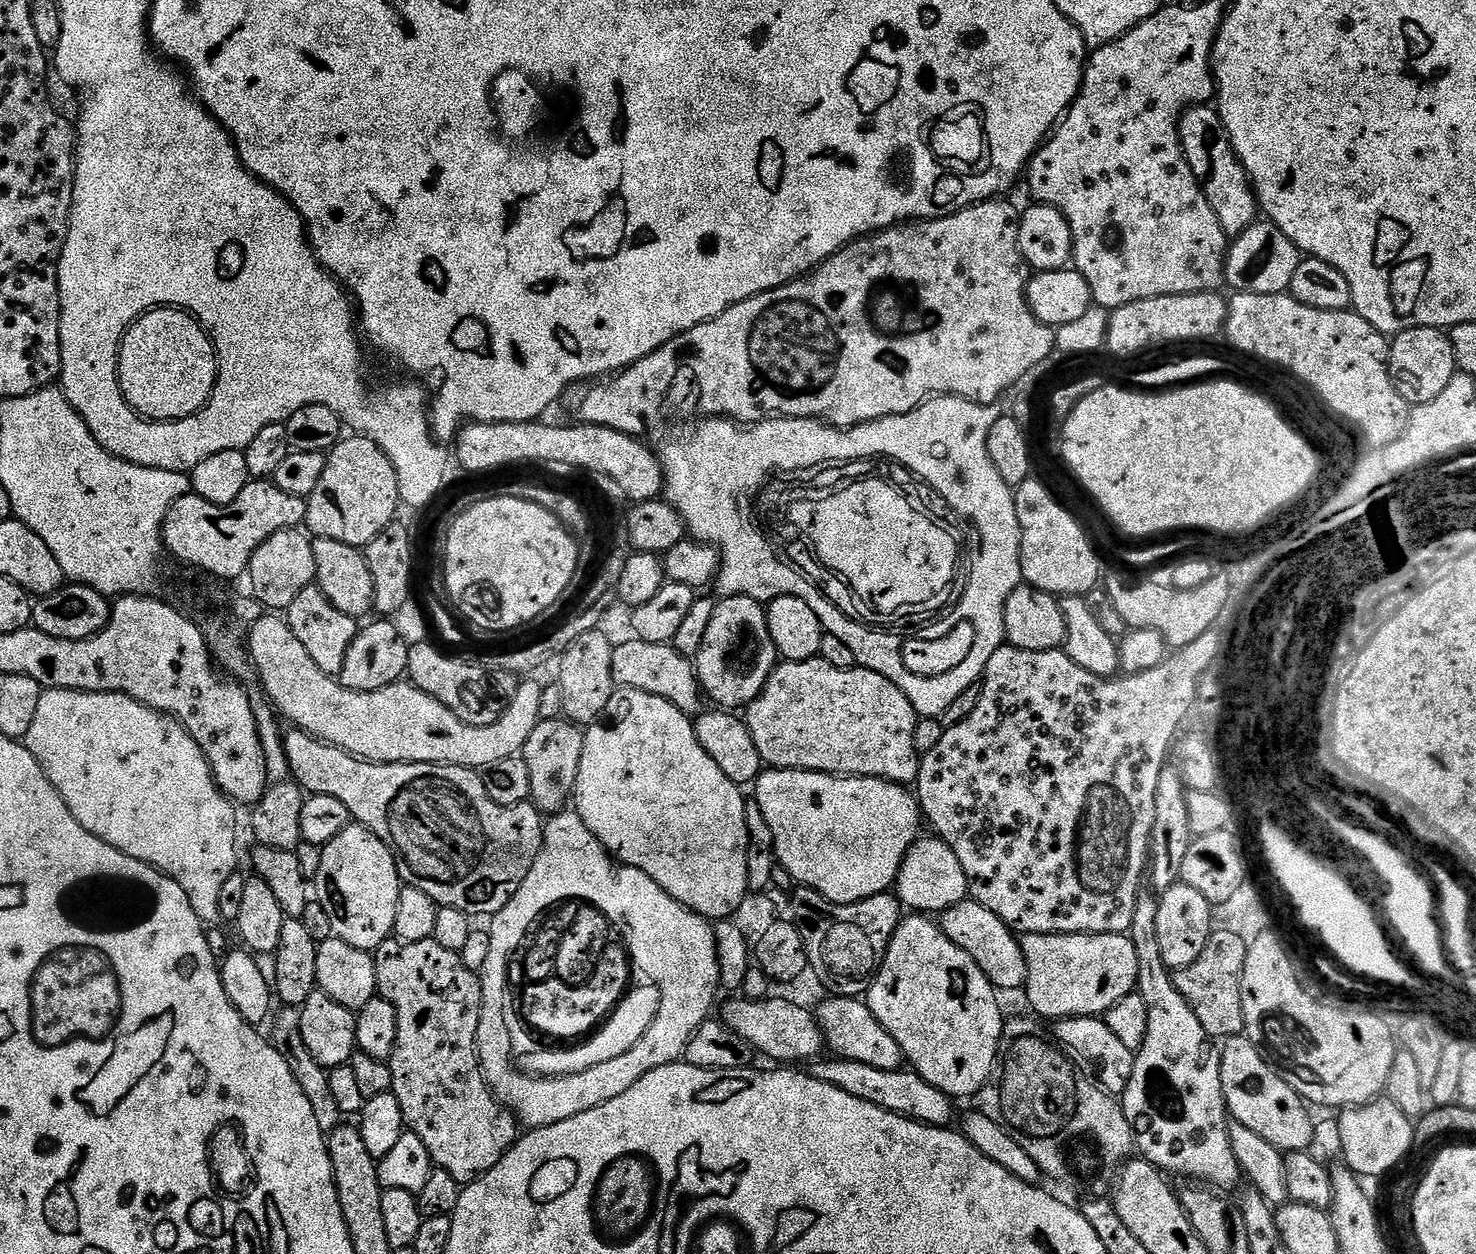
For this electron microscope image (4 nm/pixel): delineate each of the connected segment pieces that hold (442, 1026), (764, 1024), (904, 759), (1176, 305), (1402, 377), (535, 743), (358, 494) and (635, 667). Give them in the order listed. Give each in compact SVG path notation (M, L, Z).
M389 938L386 942L382 942L382 946L376 949L374 953L376 962L376 990L383 999L386 999L396 1007L398 1014L398 1038L396 1045L392 1051L392 1090L391 1092L398 1098L398 1102L402 1106L402 1114L407 1131L418 1134L418 1138L422 1138L422 1142L426 1142L426 1150L430 1150L433 1165L437 1168L444 1168L450 1174L454 1174L454 1178L459 1180L461 1185L472 1183L473 1180L484 1176L494 1166L498 1166L498 1162L508 1149L516 1143L518 1139L518 1121L515 1111L509 1110L505 1105L496 1099L496 1095L492 1093L488 1086L488 1079L484 1076L484 1070L480 1062L480 1054L476 1050L476 1035L478 1034L478 1022L482 1014L482 986L480 985L479 975L471 972L462 962L462 958L458 952L446 950L446 946L438 946L438 942L434 939L423 940L422 942L410 942L404 944L402 941Z
M737 998L725 1006L722 1019L726 1026L730 1026L730 1030L734 1030L734 1034L746 1038L746 1042L750 1042L750 1046L755 1048L761 1057L769 1056L770 1059L780 1060L776 1062L783 1062L788 1066L795 1065L795 1060L811 1062L826 1048L824 1035L815 1015L792 1000Z
M825 658L777 663L757 700L747 705L746 723L765 765L772 768L802 768L838 776L875 776L901 786L915 785L920 776L921 753L914 746L918 714L894 682L869 668L835 668Z
M1214 291L1181 296L1155 296L1142 302L1130 302L1121 308L1113 308L1108 318L1107 351L1112 351L1116 356L1136 356L1143 348L1152 348L1155 344L1176 344L1179 340L1208 340L1216 335L1219 337L1228 320L1228 300L1220 295L1219 291Z
M1411 327L1410 330L1395 333L1389 343L1388 372L1395 389L1409 407L1434 401L1446 390L1457 371L1452 339L1443 329Z
M567 718L541 720L528 741L524 743L522 755L530 770L532 787L530 800L541 813L559 814L565 811L567 804L564 803L567 800L569 803L576 787L583 745L584 732Z
M348 434L334 445L327 453L326 470L322 470L322 479L314 486L314 494L306 497L308 509L304 524L313 537L334 538L334 542L346 542L346 546L354 546L361 550L368 547L386 526L397 519L396 511L401 511L400 495L398 494L398 474L394 466L390 466L390 458L382 454L382 450L370 438Z
M629 638L625 644L617 643L612 649L612 677L617 689L633 688L654 694L663 700L672 701L673 706L685 714L695 713L701 707L702 689L696 677L695 663L689 657L678 654L672 643L659 644L635 638Z

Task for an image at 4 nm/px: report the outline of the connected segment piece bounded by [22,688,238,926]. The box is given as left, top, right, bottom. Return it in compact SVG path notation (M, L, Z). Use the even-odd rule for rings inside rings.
M49 688L41 691L38 698L38 710L34 713L34 722L30 722L30 730L22 740L28 753L39 762L44 776L56 787L56 792L64 800L64 805L72 812L72 817L86 831L97 836L99 840L104 840L110 846L114 846L120 852L125 852L130 858L140 860L143 864L151 864L153 868L160 869L164 875L179 880L182 890L190 898L192 909L196 911L196 917L208 926L221 923L218 898L222 898L222 886L226 886L226 878L230 878L238 866L236 864L235 812L237 809L233 801L229 800L216 785L208 759L205 758L198 742L185 728L172 717L164 715L163 712L155 712L152 708L147 708L146 705L140 704L134 698L121 692L75 692L65 688Z

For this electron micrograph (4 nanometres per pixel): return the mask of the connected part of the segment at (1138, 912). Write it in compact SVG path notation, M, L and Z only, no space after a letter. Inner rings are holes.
M1144 890L1136 897L1131 938L1134 950L1138 950L1138 982L1136 987L1146 1002L1150 1022L1146 1026L1146 1042L1142 1042L1134 1062L1134 1074L1122 1097L1122 1107L1134 1133L1134 1144L1139 1155L1165 1173L1177 1172L1189 1176L1189 1181L1203 1182L1220 1190L1229 1190L1242 1180L1238 1162L1234 1158L1232 1143L1228 1137L1230 1117L1224 1103L1224 1091L1220 1081L1220 1052L1212 1049L1213 1041L1206 1034L1198 1014L1178 994L1172 981L1173 973L1162 962L1158 947L1158 896L1155 891Z

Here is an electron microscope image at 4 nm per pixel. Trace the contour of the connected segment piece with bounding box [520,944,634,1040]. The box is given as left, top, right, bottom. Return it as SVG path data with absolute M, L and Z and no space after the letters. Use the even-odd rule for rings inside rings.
M611 944L605 948L605 952L603 952L592 978L584 985L572 987L559 979L543 979L525 985L524 994L520 996L521 1017L523 1018L524 1016L532 1027L550 1036L570 1038L569 1040L583 1037L593 1031L624 998L632 984L632 981L630 982L632 972L634 973L631 956L628 955L626 946L623 944Z

